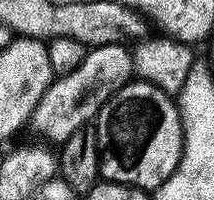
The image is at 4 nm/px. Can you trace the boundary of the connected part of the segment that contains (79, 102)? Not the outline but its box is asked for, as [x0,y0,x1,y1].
[31,44,134,143]

